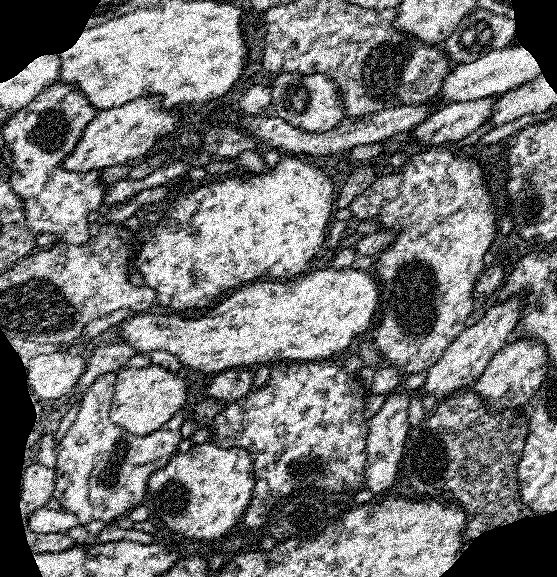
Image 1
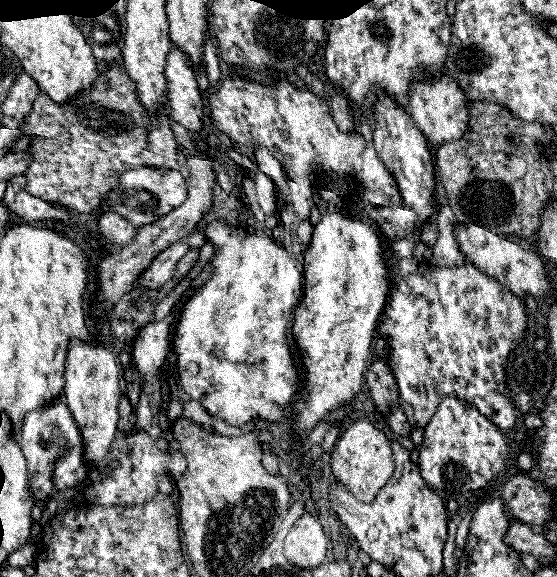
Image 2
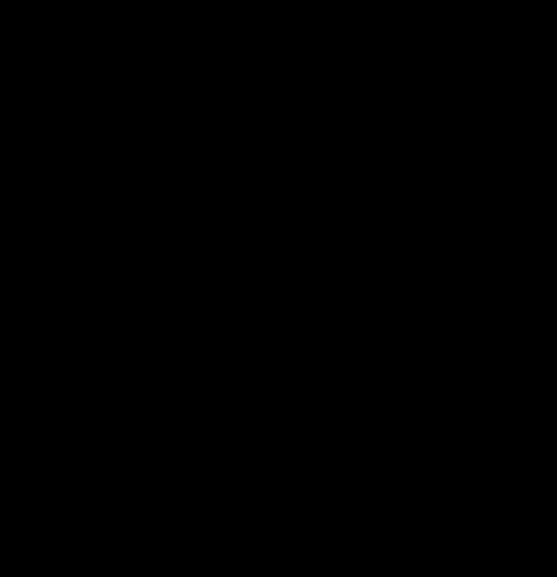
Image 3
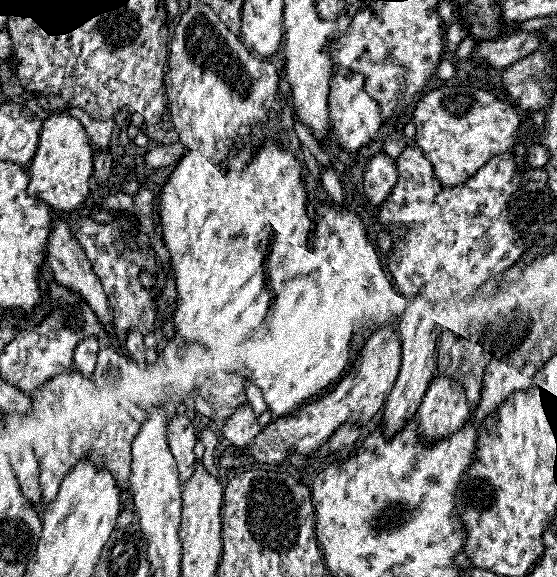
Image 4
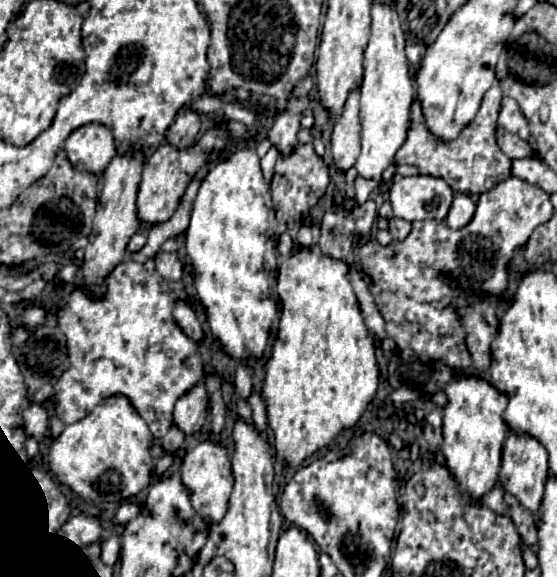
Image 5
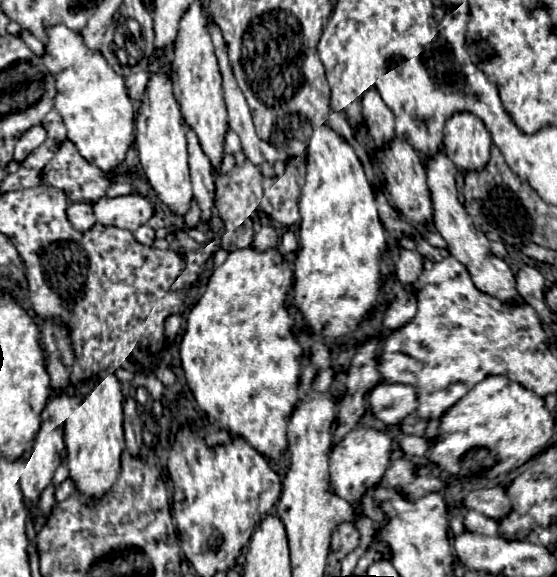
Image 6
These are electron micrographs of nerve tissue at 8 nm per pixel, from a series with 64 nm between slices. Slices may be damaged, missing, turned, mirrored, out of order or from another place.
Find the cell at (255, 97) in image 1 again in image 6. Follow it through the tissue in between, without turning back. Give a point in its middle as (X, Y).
(80, 213)

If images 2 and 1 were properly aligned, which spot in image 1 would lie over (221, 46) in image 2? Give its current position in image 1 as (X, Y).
(495, 152)

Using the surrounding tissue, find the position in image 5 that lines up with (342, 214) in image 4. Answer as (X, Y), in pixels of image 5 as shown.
(238, 369)

